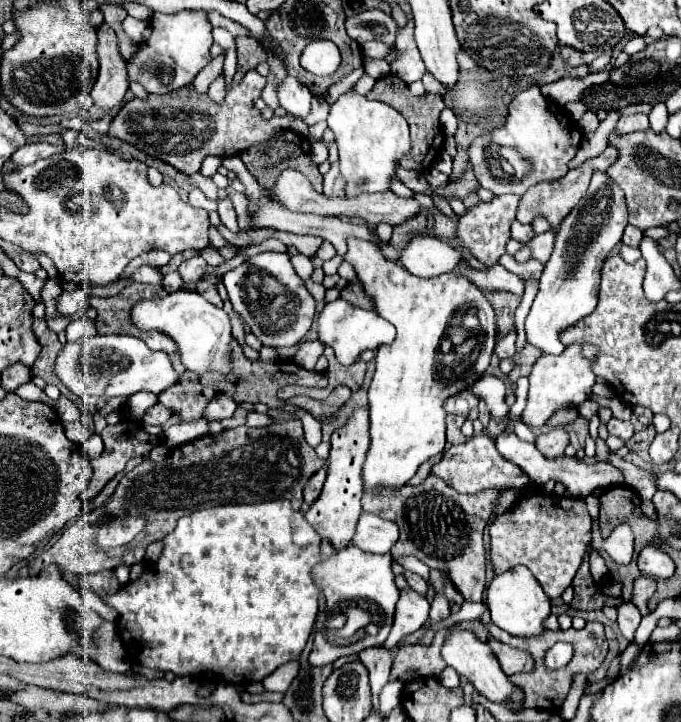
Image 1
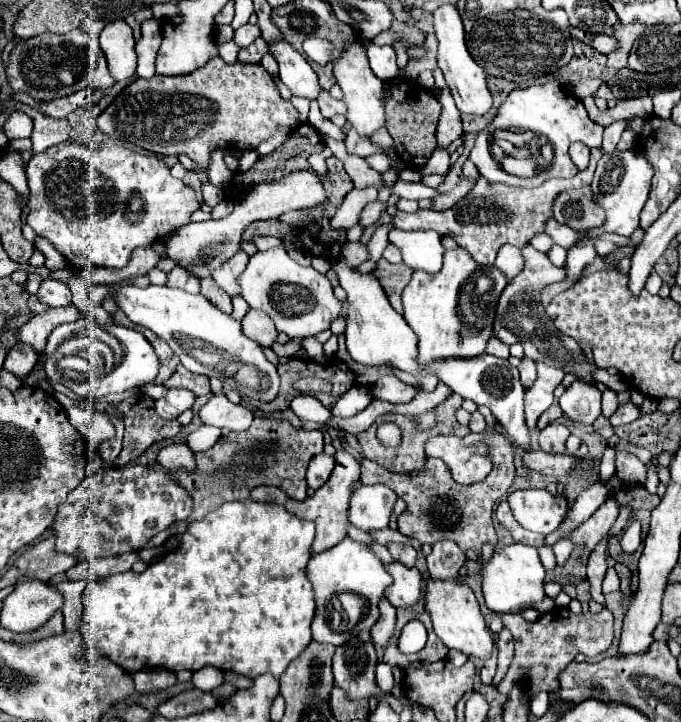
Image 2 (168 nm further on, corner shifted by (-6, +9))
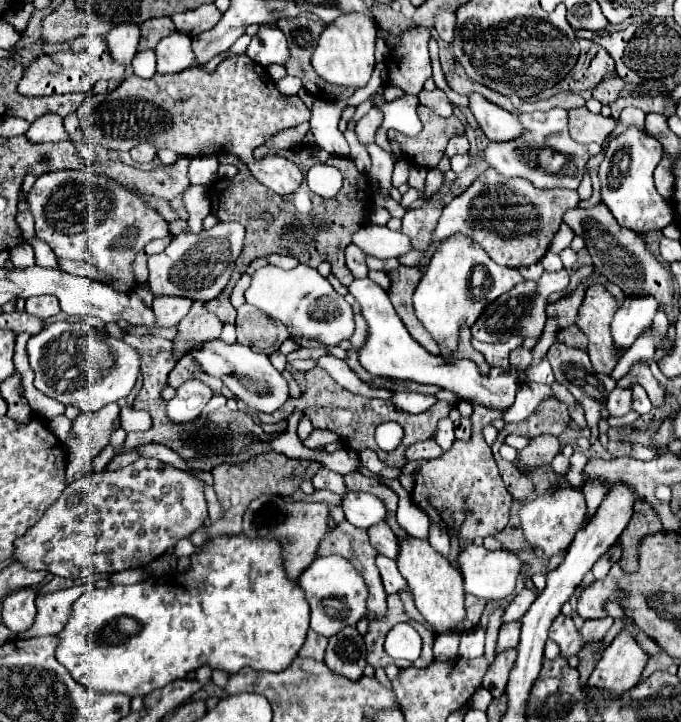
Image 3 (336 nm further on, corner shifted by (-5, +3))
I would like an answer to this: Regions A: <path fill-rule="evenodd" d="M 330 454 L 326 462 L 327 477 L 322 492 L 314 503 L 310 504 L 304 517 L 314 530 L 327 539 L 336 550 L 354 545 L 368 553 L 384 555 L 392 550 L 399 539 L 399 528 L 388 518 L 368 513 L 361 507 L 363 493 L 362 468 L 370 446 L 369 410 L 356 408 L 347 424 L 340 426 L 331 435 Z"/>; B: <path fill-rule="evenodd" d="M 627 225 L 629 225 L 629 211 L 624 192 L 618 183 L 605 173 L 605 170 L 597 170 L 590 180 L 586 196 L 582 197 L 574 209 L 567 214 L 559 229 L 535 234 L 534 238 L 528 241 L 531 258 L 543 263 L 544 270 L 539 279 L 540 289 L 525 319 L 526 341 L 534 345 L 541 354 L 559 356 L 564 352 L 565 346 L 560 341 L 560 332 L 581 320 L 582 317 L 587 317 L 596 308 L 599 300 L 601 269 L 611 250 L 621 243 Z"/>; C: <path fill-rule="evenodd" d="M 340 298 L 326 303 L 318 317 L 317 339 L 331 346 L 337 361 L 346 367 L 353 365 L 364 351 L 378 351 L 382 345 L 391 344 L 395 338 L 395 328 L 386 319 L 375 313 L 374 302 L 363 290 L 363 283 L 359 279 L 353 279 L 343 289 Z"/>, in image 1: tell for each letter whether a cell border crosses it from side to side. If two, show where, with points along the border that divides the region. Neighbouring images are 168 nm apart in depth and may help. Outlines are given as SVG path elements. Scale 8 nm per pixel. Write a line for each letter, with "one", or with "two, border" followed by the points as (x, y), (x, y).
A: two, border (363, 510), (357, 519), (353, 535), (349, 540), (350, 544)
B: two, border (554, 231), (553, 248), (545, 264)
C: two, border (340, 298), (358, 306), (374, 310)

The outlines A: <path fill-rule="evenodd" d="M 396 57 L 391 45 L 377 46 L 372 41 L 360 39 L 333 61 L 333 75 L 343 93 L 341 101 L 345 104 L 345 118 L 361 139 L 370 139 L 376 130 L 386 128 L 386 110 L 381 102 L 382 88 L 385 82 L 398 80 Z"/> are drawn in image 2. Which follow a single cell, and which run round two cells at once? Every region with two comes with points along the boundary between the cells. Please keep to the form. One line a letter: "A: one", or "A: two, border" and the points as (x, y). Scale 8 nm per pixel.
A: two, border (366, 42), (368, 65), (385, 81)

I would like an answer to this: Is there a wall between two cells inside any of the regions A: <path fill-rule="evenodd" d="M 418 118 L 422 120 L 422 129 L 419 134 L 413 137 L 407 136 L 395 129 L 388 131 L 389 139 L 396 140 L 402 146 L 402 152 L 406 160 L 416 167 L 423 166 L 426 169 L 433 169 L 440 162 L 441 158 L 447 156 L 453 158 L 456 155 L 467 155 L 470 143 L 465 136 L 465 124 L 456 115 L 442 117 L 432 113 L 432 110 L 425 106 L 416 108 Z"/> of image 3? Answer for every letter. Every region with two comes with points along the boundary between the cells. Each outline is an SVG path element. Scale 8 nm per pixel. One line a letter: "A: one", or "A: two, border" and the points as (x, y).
A: two, border (464, 135), (455, 135), (446, 144), (442, 153), (444, 155)

